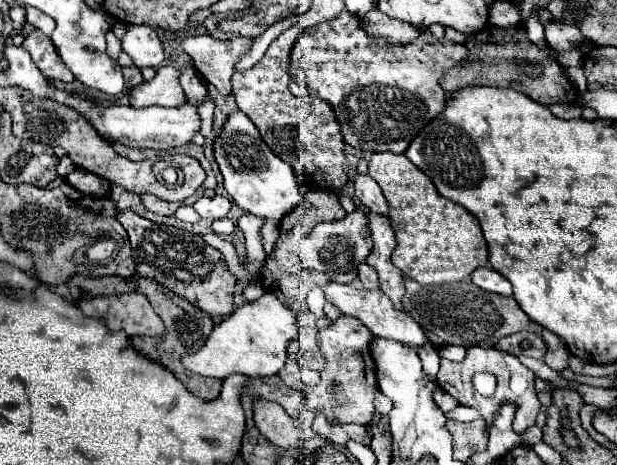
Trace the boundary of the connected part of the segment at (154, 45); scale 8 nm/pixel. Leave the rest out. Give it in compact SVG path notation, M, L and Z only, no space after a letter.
M125 24L127 32L121 38L123 52L127 52L137 68L159 68L165 60L163 46L157 36L157 32L151 26L137 26L137 24Z

